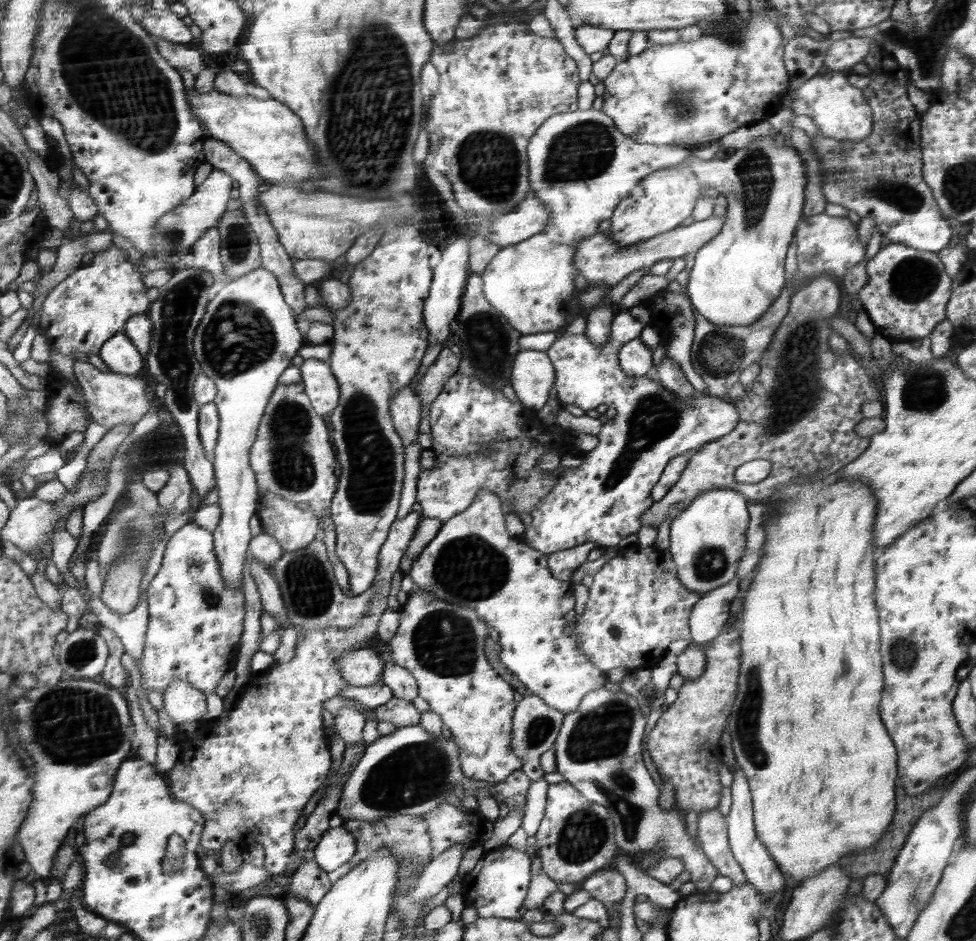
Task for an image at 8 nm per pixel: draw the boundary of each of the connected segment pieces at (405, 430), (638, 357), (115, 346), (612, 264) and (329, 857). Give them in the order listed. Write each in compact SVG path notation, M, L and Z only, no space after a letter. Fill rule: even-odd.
M410 386L402 389L397 396L394 396L390 410L397 433L405 439L406 445L412 441L416 443L421 420L421 404L418 395L414 395Z
M640 337L632 339L618 348L622 370L631 377L641 377L653 370L652 348L646 346Z
M126 331L111 338L101 350L101 357L110 370L126 375L137 375L146 366L146 357Z
M712 215L706 220L693 222L688 226L677 226L676 229L660 233L658 236L642 241L637 245L628 245L628 247L620 247L618 241L607 236L605 232L598 232L582 240L577 246L576 267L588 282L602 283L613 288L626 276L630 276L632 272L641 268L648 268L648 266L651 267L658 260L682 258L690 252L697 252L698 249L702 248L702 245L720 233L724 224L724 217Z
M344 825L328 827L310 853L316 864L327 873L346 864L356 854L356 839Z

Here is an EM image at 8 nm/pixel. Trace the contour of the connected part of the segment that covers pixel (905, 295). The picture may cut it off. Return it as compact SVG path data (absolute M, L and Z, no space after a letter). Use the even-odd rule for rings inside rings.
M904 243L882 246L878 253L866 262L867 282L858 292L862 307L874 323L875 331L893 345L894 340L904 338L923 339L937 325L948 318L946 302L950 298L950 276L946 274L937 252L926 252Z

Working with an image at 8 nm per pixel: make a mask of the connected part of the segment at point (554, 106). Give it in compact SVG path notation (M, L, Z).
M487 24L484 28L478 32L472 38L467 40L458 40L454 42L454 46L450 51L444 51L442 46L439 46L438 50L434 50L432 56L434 56L434 67L438 68L438 74L440 75L440 83L438 84L438 90L430 99L430 120L432 120L432 126L436 126L440 130L441 144L440 149L432 158L432 166L434 170L442 172L446 178L452 184L452 190L454 200L465 211L468 211L474 220L481 218L496 218L508 214L512 209L516 209L518 204L526 198L526 192L528 192L528 147L532 141L532 136L535 136L536 128L540 124L544 124L546 120L553 117L555 114L572 112L577 109L578 102L578 66L576 62L572 60L564 50L562 50L562 44L556 38L543 38L541 35L533 34L532 31L526 29L526 24L496 24L491 26Z

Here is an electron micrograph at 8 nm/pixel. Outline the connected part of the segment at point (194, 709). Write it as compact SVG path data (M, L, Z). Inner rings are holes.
M177 680L164 694L165 710L176 726L195 720L200 722L208 714L208 696L192 682Z

